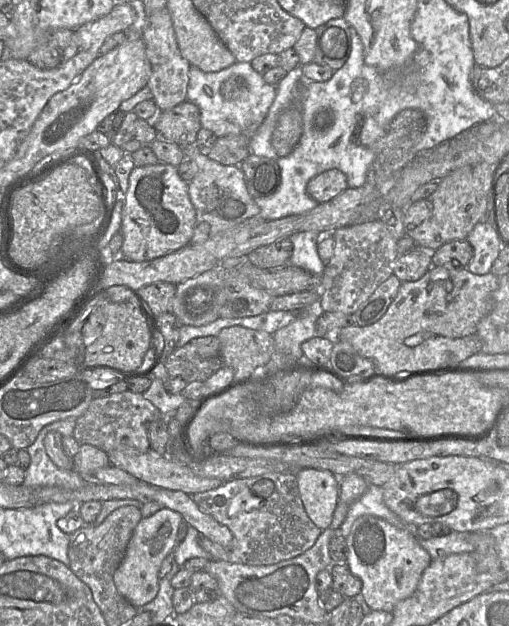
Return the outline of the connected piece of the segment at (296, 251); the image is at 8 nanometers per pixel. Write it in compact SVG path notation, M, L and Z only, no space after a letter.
M304 231L291 235L293 252L290 264L322 277L326 263L320 258L317 245L326 236L330 236L331 232Z

